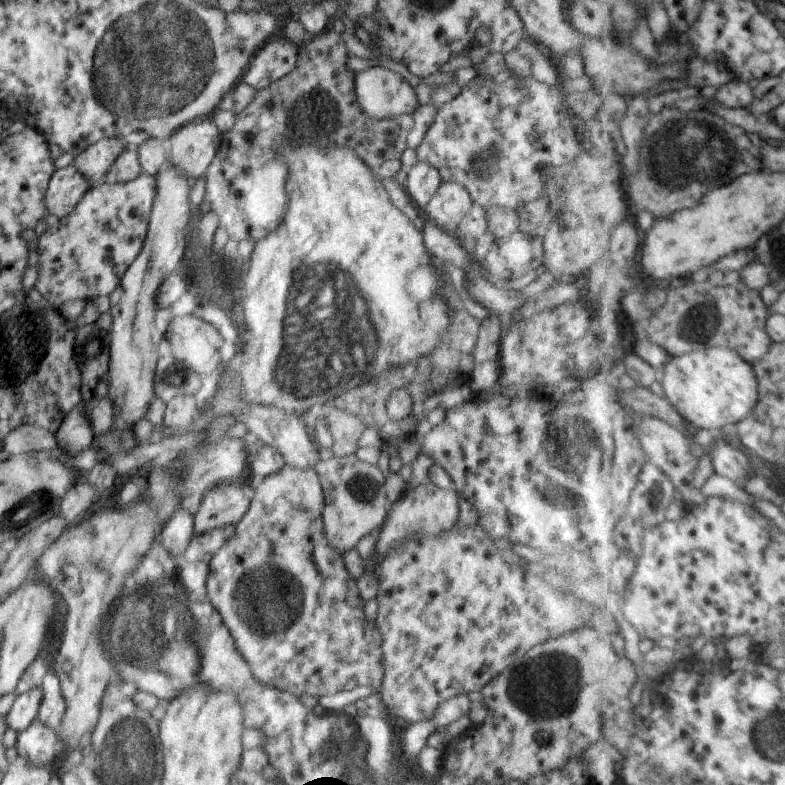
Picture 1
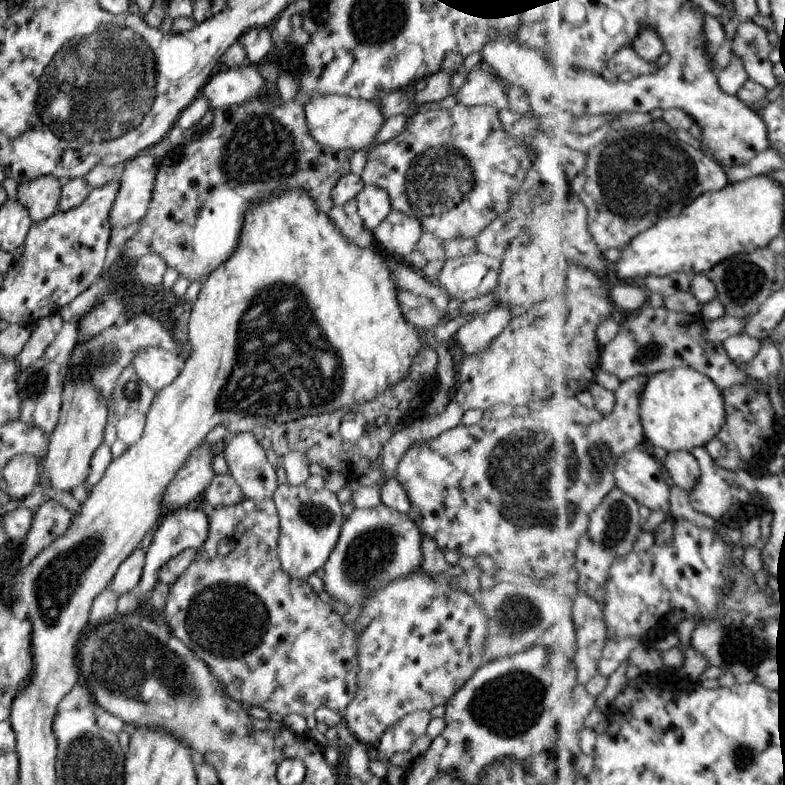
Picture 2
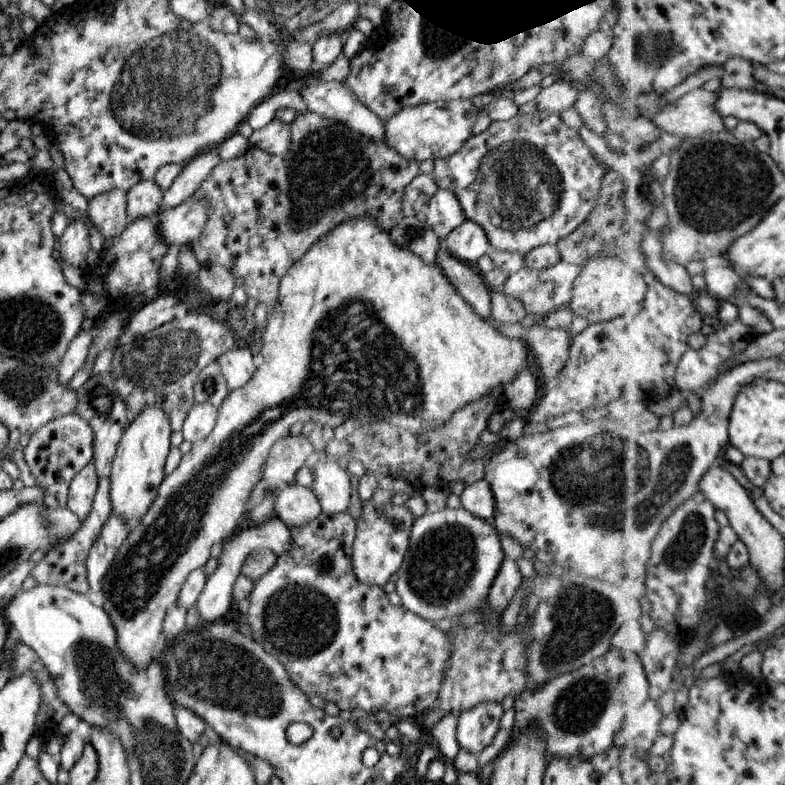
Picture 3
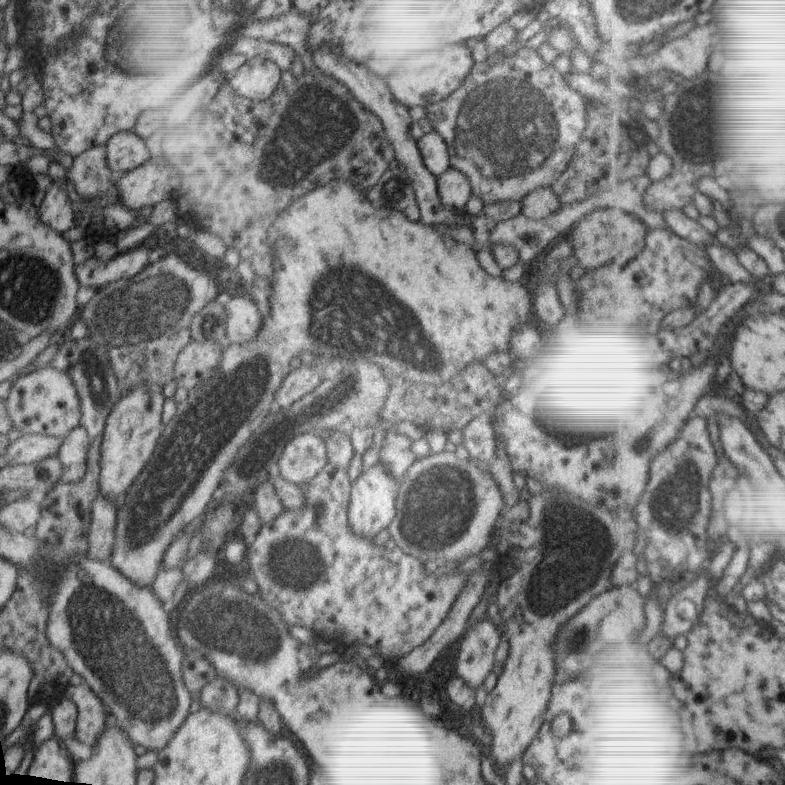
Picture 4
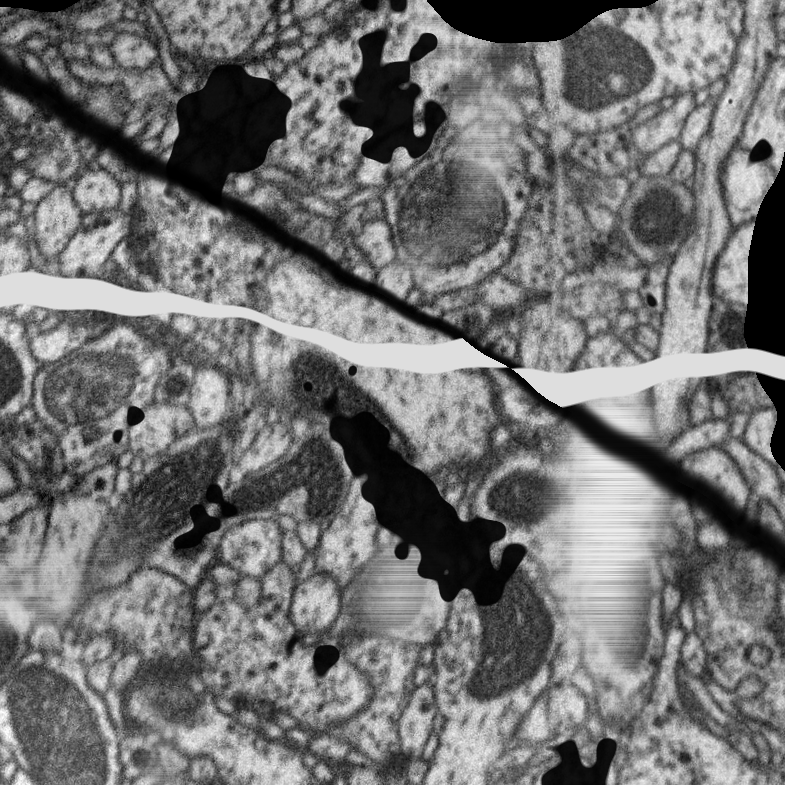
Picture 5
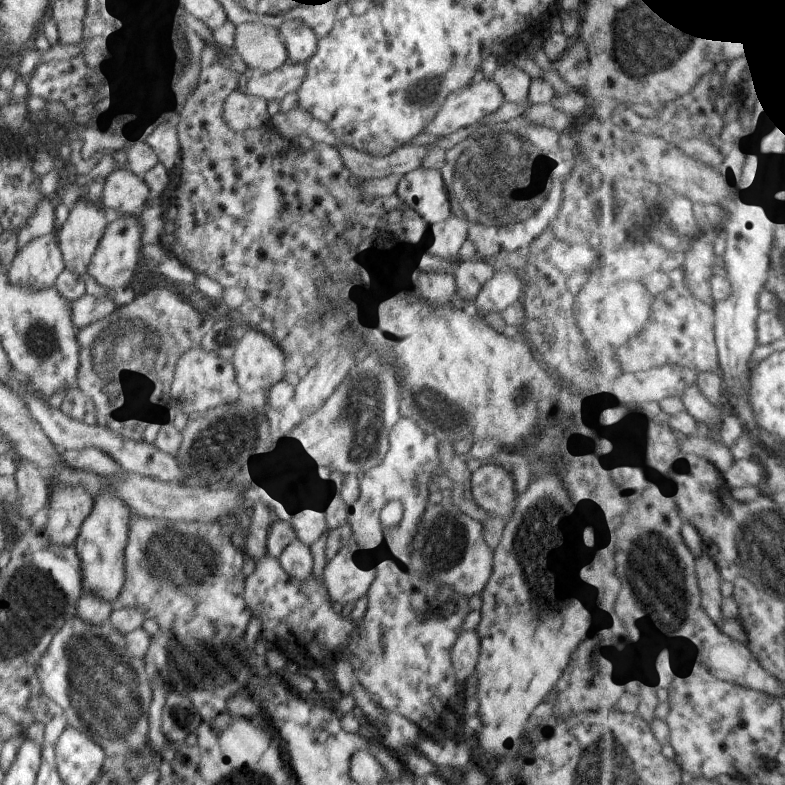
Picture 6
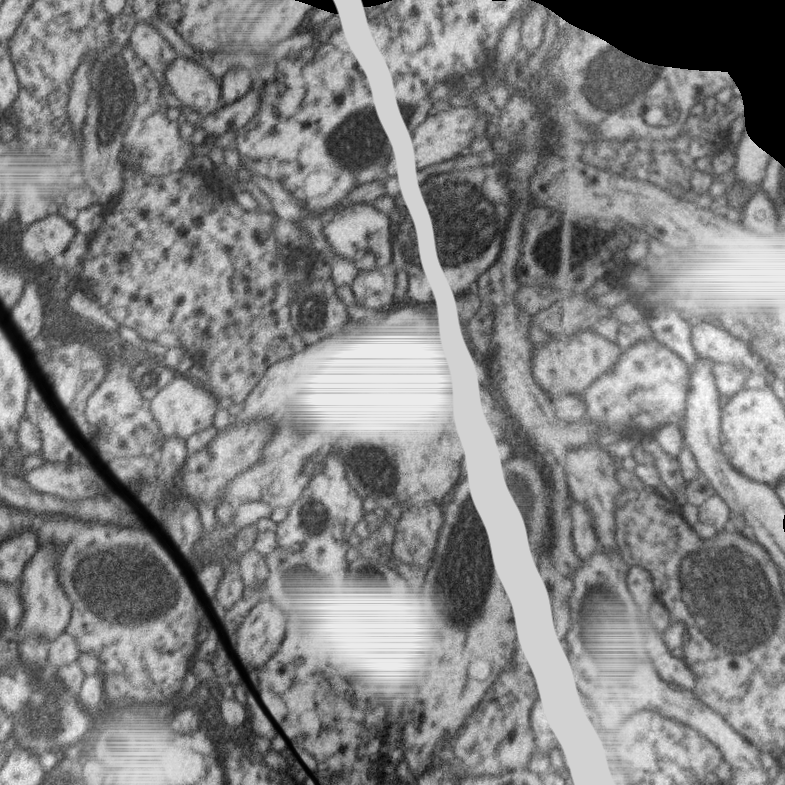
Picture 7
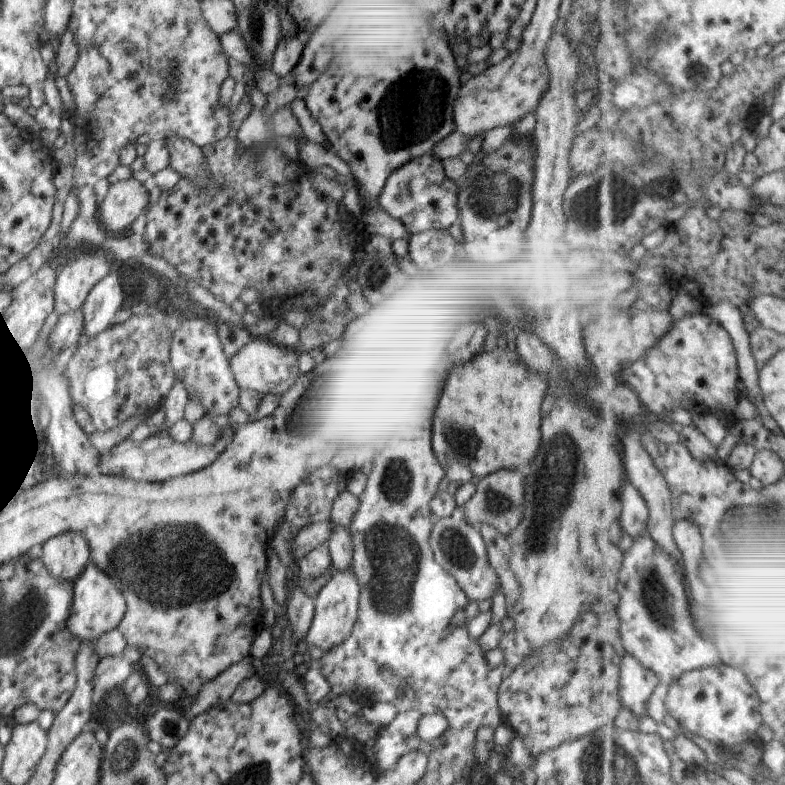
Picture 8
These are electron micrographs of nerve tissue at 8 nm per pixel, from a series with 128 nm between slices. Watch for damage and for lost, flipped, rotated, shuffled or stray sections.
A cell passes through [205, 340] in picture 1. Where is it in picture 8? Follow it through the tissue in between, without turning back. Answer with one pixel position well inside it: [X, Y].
[263, 366]

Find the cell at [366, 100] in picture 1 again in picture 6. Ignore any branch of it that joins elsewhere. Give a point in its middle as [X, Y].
[480, 99]

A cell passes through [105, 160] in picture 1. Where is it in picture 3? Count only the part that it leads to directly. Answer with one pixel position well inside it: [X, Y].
[109, 213]

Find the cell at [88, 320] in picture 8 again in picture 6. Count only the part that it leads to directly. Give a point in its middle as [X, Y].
[117, 257]

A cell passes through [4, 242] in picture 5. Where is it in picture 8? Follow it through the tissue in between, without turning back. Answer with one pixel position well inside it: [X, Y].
[32, 303]

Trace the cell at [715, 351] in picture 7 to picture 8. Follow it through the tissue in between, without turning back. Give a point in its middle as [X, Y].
[775, 313]

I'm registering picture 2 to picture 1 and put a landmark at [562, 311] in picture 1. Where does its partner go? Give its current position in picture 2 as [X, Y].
[515, 330]

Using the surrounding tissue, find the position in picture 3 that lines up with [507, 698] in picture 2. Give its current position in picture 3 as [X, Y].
[573, 702]

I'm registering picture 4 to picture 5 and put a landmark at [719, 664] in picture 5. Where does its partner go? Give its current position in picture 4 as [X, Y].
[772, 574]

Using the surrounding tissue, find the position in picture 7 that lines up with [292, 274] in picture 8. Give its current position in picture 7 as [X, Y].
[218, 316]

